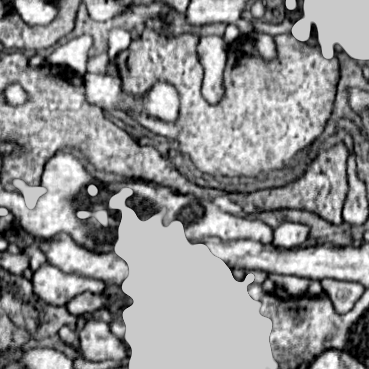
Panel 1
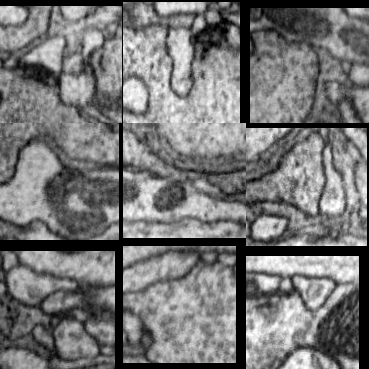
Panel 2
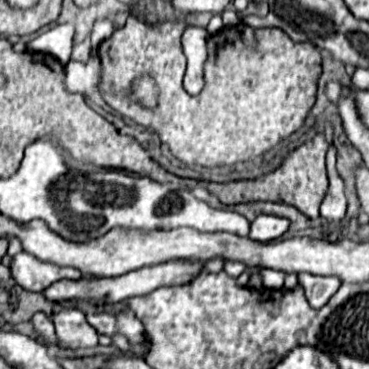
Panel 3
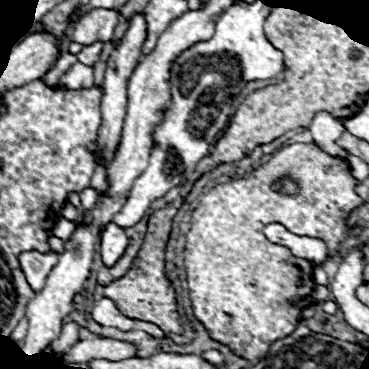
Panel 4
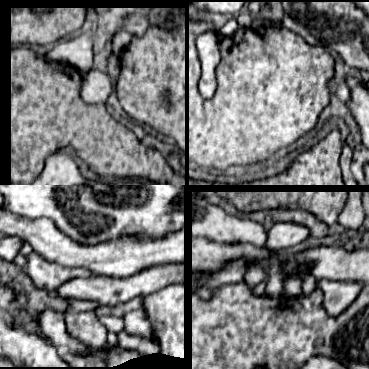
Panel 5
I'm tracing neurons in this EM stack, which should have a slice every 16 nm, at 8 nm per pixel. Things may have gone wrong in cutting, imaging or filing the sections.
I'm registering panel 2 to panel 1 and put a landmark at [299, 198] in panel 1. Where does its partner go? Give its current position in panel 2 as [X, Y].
[276, 191]

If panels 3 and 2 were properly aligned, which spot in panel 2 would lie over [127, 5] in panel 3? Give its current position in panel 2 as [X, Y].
[116, 15]

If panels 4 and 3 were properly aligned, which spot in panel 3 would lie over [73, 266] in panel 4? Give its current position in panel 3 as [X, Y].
[304, 255]

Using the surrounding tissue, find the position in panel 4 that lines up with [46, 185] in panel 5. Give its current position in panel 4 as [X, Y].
[243, 46]

